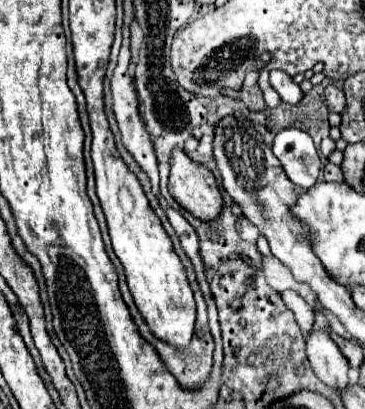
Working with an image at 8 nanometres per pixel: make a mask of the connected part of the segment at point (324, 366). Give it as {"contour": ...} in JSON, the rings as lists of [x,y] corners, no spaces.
{"contour":[[[313,329],[305,339],[307,357],[315,375],[329,387],[343,391],[347,387],[349,363],[341,355],[339,347],[329,337],[327,329]]]}

